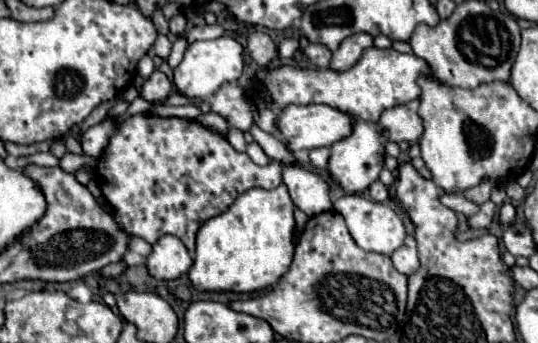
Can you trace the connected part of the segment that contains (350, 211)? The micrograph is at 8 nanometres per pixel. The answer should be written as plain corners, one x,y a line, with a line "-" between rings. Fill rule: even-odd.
351,194
351,196
341,196
333,204
333,208
345,218
349,234
359,248
369,250
369,252
379,252
379,254
393,254
399,246
403,246
405,226
401,218
387,204
371,202
359,194

